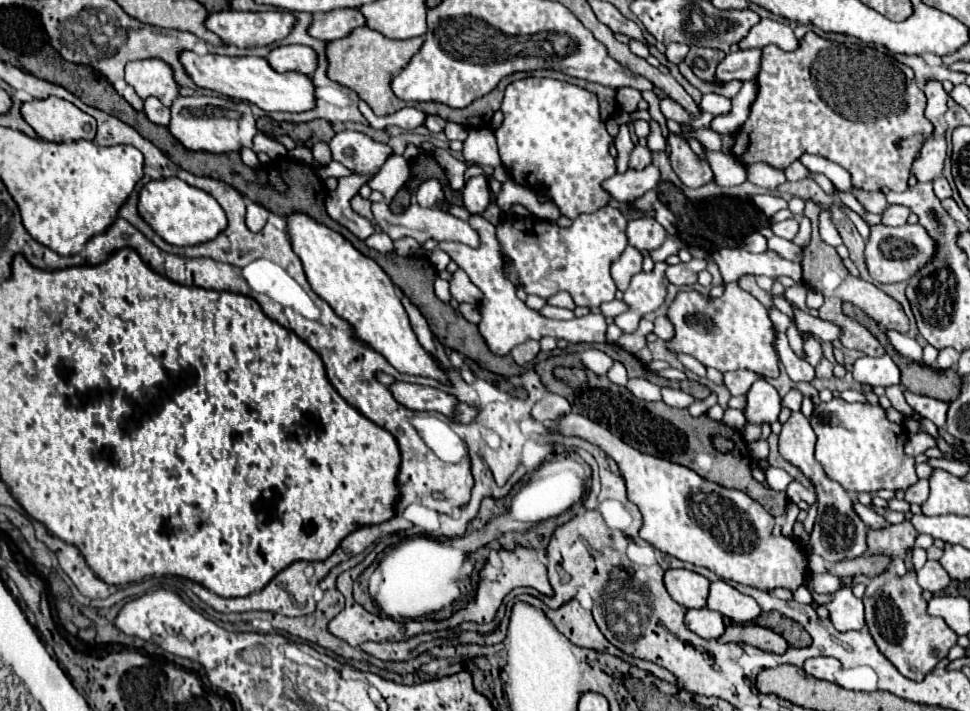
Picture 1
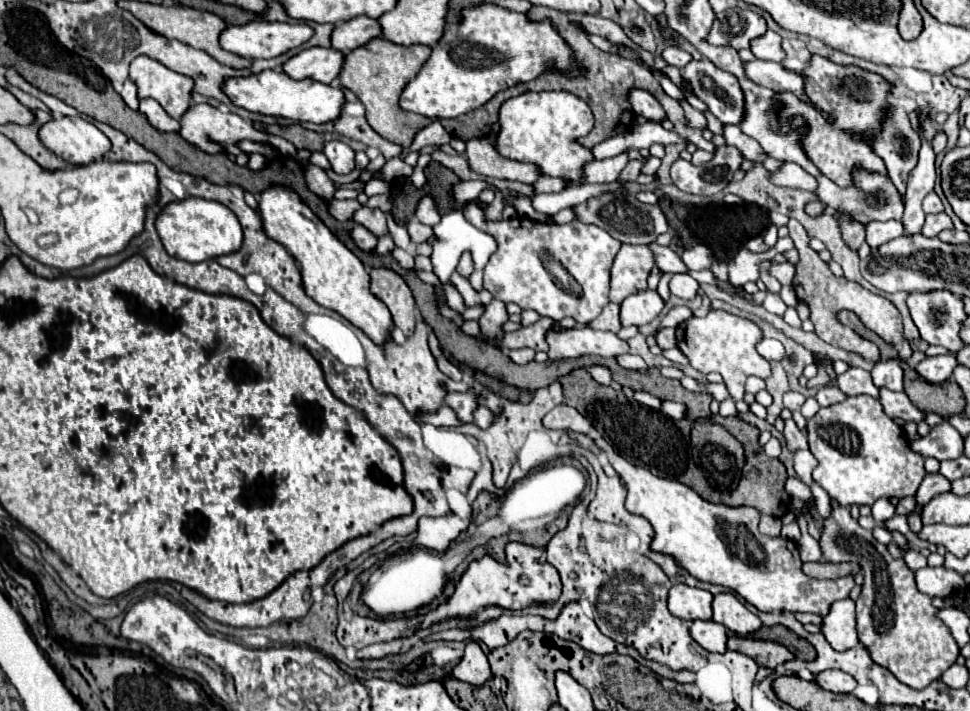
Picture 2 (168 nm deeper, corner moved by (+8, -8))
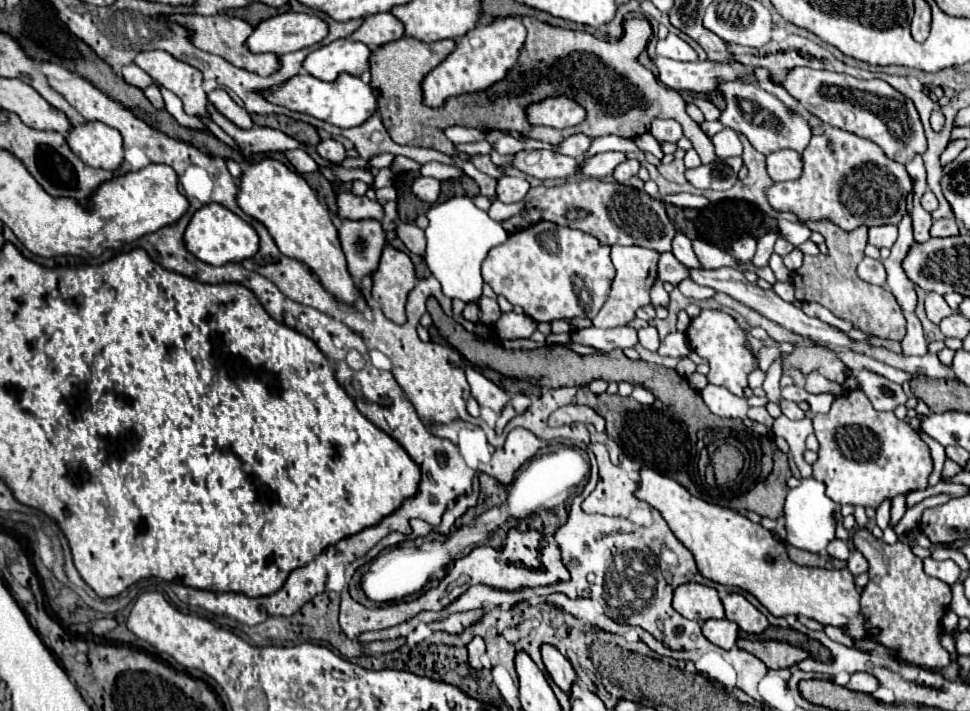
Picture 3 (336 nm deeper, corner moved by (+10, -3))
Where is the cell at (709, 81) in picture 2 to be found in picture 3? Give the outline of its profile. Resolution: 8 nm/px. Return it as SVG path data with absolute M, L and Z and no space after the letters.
M728 83L728 87L720 87L720 91L726 97L726 111L720 115L720 123L740 131L760 153L768 155L780 149L794 149L802 153L808 147L812 131L806 119L796 109L786 107L778 97L764 91L760 85Z

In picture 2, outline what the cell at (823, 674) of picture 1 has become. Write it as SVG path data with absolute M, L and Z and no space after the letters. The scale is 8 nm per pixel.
M824 670L820 674L816 674L814 682L828 690L828 692L840 692L840 694L846 694L846 692L852 692L854 686L856 686L856 680L846 674L846 672L838 672L838 670Z

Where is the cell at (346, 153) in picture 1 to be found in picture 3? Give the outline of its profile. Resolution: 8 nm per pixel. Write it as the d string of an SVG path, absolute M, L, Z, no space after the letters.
M334 139L320 141L320 143L316 145L316 151L318 151L320 157L328 159L330 163L342 163L342 161L346 159L346 149L344 149L338 141L334 141Z

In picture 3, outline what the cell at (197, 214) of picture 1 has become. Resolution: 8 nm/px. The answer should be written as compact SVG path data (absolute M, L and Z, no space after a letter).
M208 203L200 211L194 213L184 233L184 241L192 255L196 255L200 261L210 263L210 265L242 263L244 259L252 259L260 249L260 239L258 239L256 229L244 219L240 219L236 213L232 213L230 209L218 203Z

